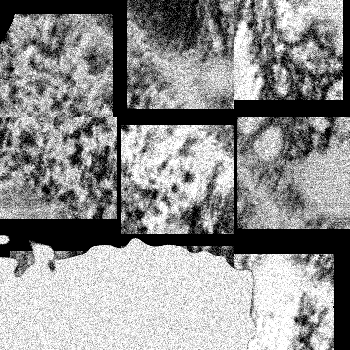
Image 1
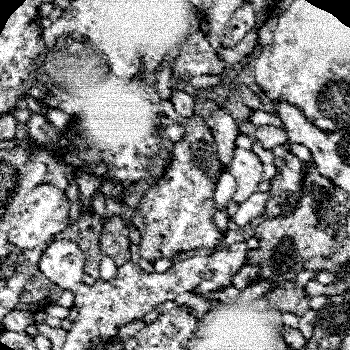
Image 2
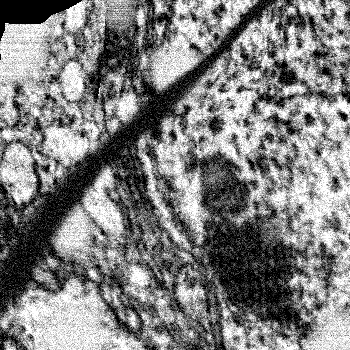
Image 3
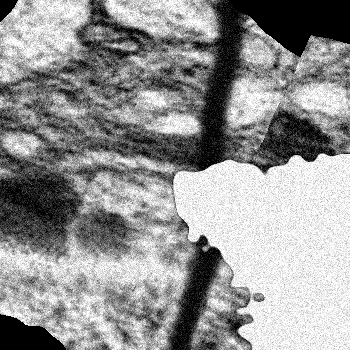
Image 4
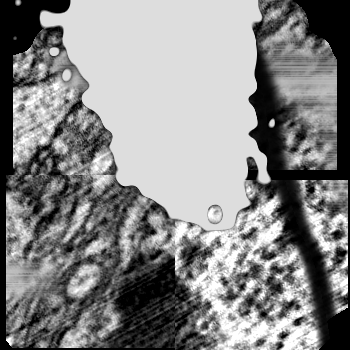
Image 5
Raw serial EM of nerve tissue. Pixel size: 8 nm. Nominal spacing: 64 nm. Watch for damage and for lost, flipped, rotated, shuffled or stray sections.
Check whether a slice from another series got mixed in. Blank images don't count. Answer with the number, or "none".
2

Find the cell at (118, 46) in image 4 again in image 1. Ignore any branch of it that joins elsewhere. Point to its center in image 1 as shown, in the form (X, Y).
(305, 86)

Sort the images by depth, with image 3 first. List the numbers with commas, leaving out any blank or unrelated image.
3, 4, 5, 1

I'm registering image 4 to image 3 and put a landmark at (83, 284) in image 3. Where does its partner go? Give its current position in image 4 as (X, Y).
(79, 62)

